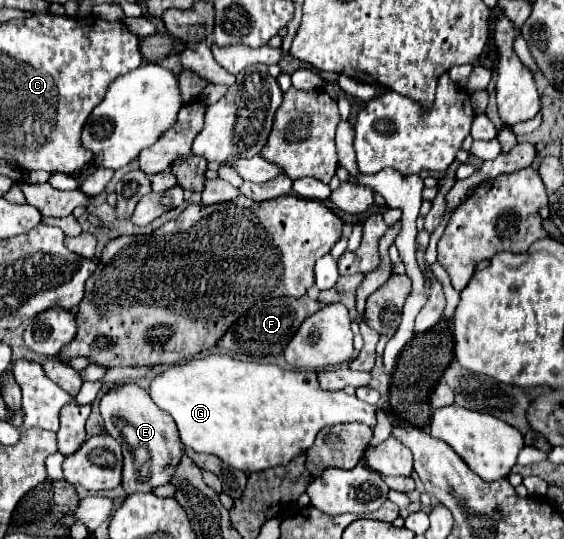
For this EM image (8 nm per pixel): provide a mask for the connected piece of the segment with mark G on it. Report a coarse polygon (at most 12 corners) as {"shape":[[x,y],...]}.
{"shape":[[210,355],[150,395],[184,447],[244,473],[290,463],[374,405],[314,371]]}

